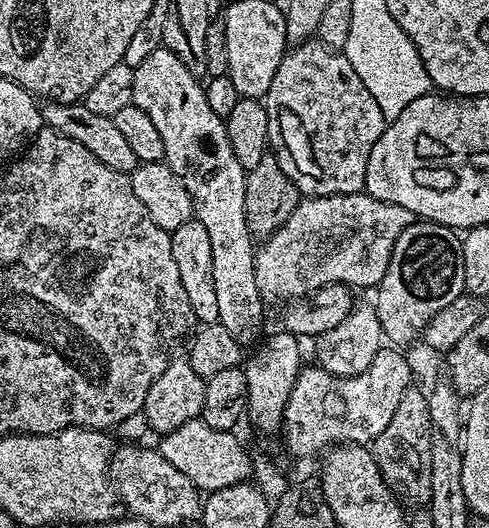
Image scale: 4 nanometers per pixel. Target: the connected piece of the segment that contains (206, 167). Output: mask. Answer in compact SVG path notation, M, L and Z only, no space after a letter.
M164 47L151 50L141 62L136 62L133 70L133 104L147 111L151 123L155 123L159 136L163 139L164 162L171 167L171 171L175 171L175 175L179 175L179 179L183 179L183 187L187 187L187 195L191 195L193 200L193 216L196 221L203 223L211 239L211 271L215 275L215 296L219 307L217 324L227 327L227 332L235 338L235 343L242 347L256 346L259 341L257 336L265 325L267 305L261 299L259 283L255 283L255 238L250 233L245 218L247 170L239 163L239 159L235 159L235 151L231 151L224 120L215 115L215 111L211 111L205 86L198 74L191 72L179 59L179 55Z

